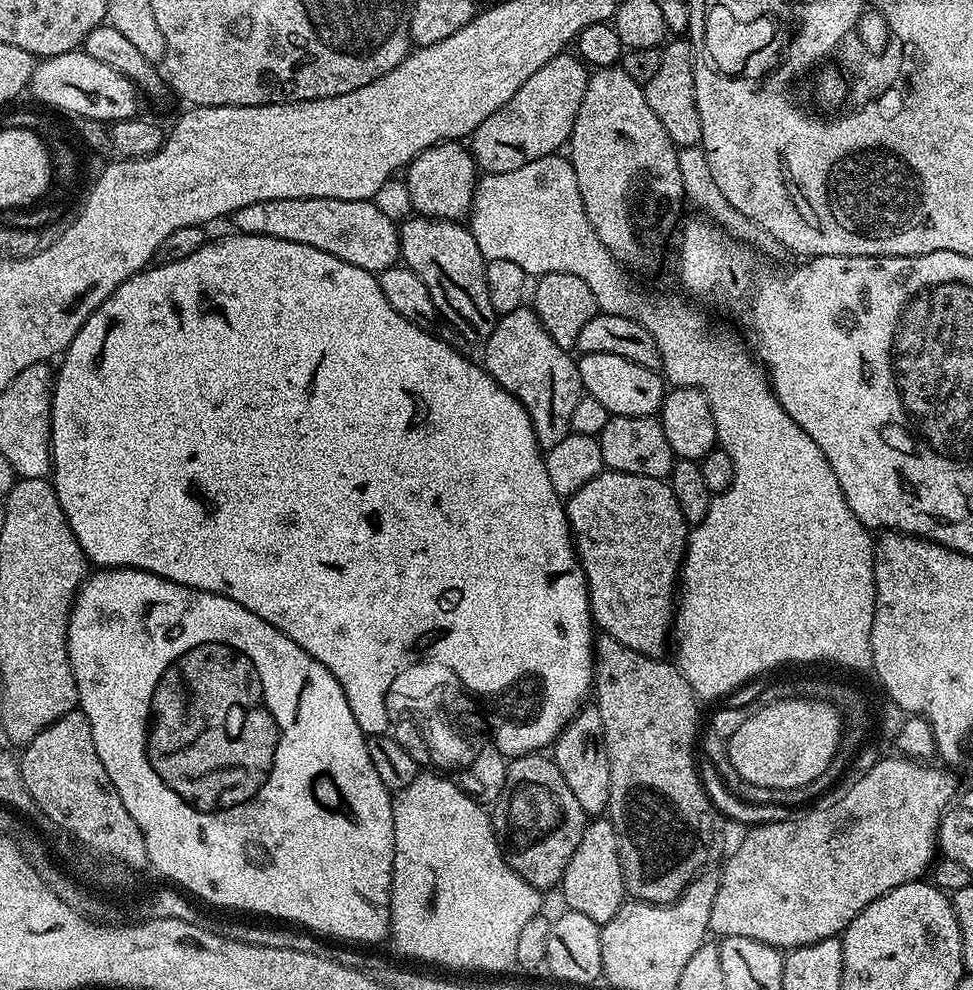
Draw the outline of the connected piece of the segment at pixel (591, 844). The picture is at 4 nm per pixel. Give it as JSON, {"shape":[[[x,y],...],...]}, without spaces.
{"shape":[[[592,818],[585,823],[584,833],[578,842],[578,850],[570,858],[566,866],[564,876],[558,885],[559,891],[564,891],[564,900],[569,909],[578,914],[586,914],[594,923],[603,925],[618,914],[618,910],[626,903],[626,893],[624,890],[624,879],[622,878],[622,866],[618,858],[618,838],[614,834],[612,821],[607,818]]]}

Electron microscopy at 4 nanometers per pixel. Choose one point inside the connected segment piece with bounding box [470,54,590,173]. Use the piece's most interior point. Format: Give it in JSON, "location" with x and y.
{"location":[539,119]}

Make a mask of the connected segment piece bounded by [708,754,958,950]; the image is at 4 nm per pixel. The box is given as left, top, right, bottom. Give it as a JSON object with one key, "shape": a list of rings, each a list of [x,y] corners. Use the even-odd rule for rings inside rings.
{"shape":[[[899,754],[891,755],[886,757],[885,760],[878,761],[869,772],[862,773],[833,804],[828,804],[825,808],[814,808],[816,806],[812,806],[804,810],[809,810],[809,812],[801,811],[796,814],[801,814],[801,816],[793,815],[787,820],[776,821],[773,824],[755,825],[749,831],[752,833],[733,850],[732,857],[725,862],[724,872],[719,873],[720,885],[718,886],[718,894],[714,894],[714,906],[710,910],[710,922],[708,923],[709,929],[713,933],[717,932],[717,937],[720,938],[741,936],[742,938],[754,938],[758,942],[769,944],[771,948],[781,950],[801,948],[819,940],[830,940],[839,937],[844,929],[848,927],[849,922],[870,902],[882,898],[882,894],[886,894],[898,886],[921,879],[933,867],[934,861],[937,859],[940,818],[944,814],[944,809],[952,803],[957,795],[957,773],[944,766],[931,768],[933,765],[928,762],[910,760],[908,757]]]}

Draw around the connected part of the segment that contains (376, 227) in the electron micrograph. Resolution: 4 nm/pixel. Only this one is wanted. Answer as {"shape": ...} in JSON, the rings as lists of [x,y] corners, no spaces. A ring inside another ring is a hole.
{"shape":[[[282,198],[254,202],[250,206],[242,206],[242,210],[233,212],[230,223],[237,228],[237,233],[248,238],[267,238],[298,242],[306,246],[314,246],[326,254],[334,254],[334,258],[342,258],[342,262],[350,262],[350,266],[358,266],[373,274],[384,272],[401,263],[400,230],[397,221],[392,221],[372,200],[335,200],[334,198]]]}

